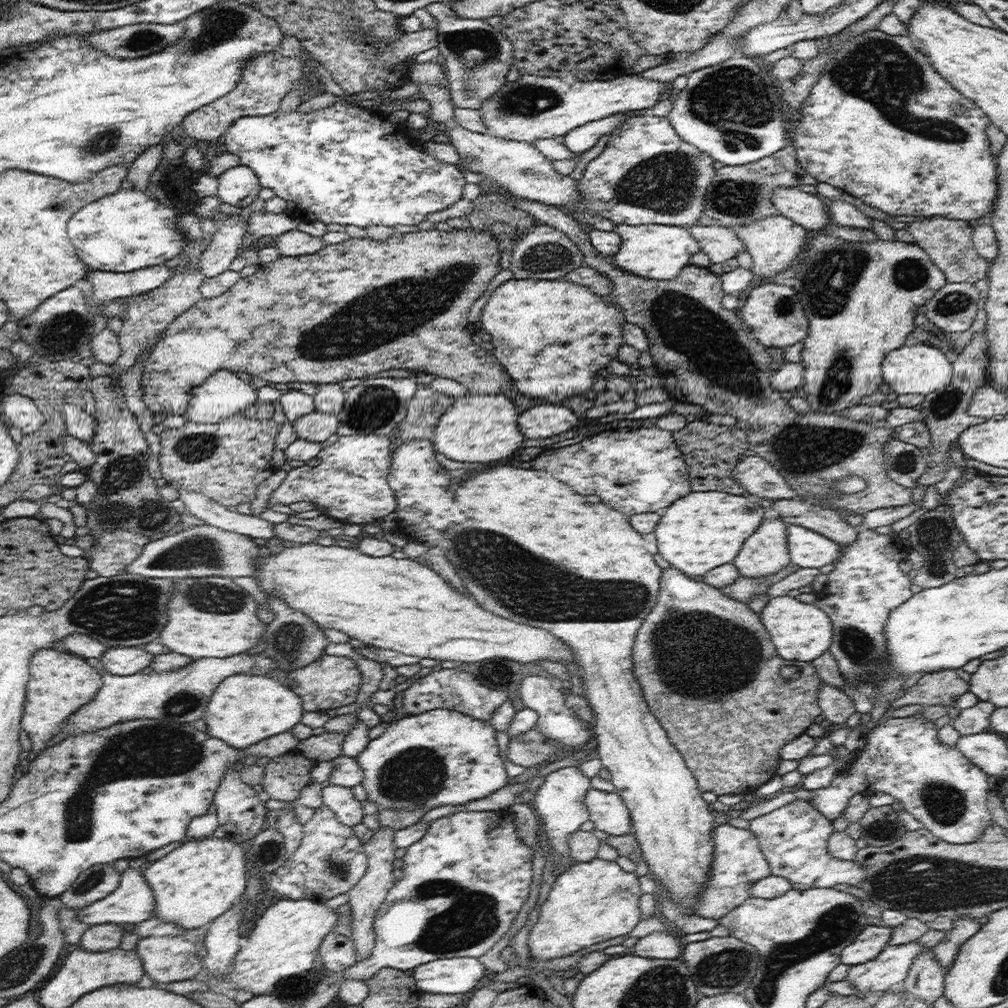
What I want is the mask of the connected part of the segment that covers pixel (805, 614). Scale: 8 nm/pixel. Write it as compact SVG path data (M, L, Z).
M787 594L771 597L759 617L776 652L786 661L812 662L818 654L826 652L832 642L830 618L817 604L804 603Z

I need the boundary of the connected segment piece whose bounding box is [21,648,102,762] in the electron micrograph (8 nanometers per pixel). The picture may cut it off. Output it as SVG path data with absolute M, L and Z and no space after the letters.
M53 648L42 649L33 654L30 659L30 678L26 685L26 700L21 716L21 728L28 733L32 742L32 749L28 751L29 762L32 762L48 745L58 742L56 738L58 732L65 725L68 717L72 717L81 706L90 702L94 698L98 689L102 686L102 678L95 668L86 663L85 659L70 652L60 652Z

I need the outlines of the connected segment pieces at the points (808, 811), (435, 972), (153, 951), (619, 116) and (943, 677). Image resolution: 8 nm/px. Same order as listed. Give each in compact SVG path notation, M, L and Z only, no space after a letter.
M794 799L786 806L749 820L749 829L758 838L771 875L786 878L792 889L832 888L837 884L860 888L868 878L868 868L858 865L856 860L834 858L827 850L827 840L834 832L832 823L809 800Z
M456 957L456 958L440 958L438 960L421 964L413 968L413 977L418 988L425 992L434 994L458 994L466 993L482 986L482 982L478 982L480 978L484 978L485 966L478 958L472 957Z
M182 935L142 938L135 951L142 958L144 972L154 982L192 979L203 967L202 957L198 956L194 943Z
M614 113L609 117L589 122L565 134L564 144L575 154L580 156L592 146L596 146L600 136L614 132L629 116L624 113Z
M956 669L933 671L923 675L909 688L909 693L895 699L891 709L916 703L924 706L954 706L956 700L968 691L968 681L960 678Z

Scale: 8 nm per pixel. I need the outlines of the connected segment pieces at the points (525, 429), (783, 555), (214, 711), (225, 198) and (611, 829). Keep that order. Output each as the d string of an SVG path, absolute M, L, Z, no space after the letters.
M538 404L520 414L518 426L526 438L548 438L574 430L578 418L566 406Z
M764 518L762 525L744 541L740 552L736 555L734 564L736 564L738 572L748 578L760 578L776 574L792 563L787 547L786 530L788 530L788 525L782 519Z
M236 674L216 687L206 705L203 719L210 736L242 750L265 738L290 731L301 722L302 703L300 696L290 686L282 685L276 677Z
M244 165L229 168L218 175L217 179L219 183L217 196L222 202L238 208L248 210L261 190L259 178L251 168Z
M591 786L585 794L585 805L596 830L614 836L632 830L630 811L618 793L604 792Z

